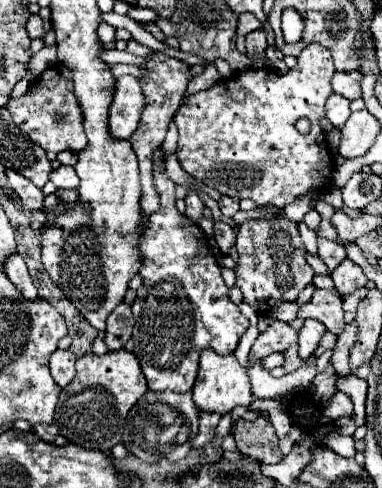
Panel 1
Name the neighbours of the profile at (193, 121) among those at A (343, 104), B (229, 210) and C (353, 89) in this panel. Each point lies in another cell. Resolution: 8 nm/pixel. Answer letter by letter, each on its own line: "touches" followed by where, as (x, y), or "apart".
A: touches (325, 102)
B: touches (231, 197)
C: touches (331, 82)

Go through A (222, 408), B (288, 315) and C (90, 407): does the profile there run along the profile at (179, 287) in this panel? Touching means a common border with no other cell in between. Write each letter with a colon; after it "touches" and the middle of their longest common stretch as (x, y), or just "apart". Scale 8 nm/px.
A: touches (199, 360)
B: apart
C: touches (141, 369)

